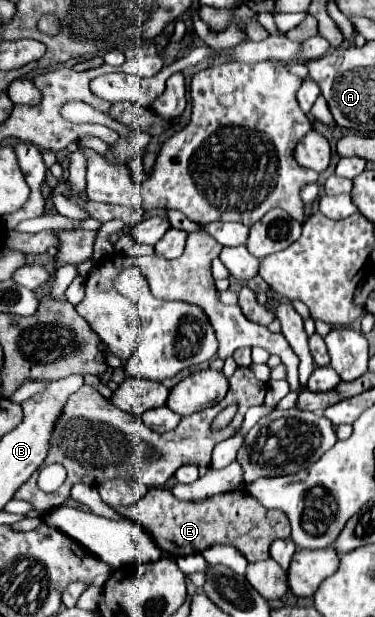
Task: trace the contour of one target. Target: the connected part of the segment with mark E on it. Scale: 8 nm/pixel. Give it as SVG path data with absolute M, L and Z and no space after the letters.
M149 487L147 493L133 505L115 507L115 511L135 521L151 535L151 539L163 553L175 557L201 553L213 545L231 545L239 553L243 553L249 563L255 563L269 559L269 545L275 539L287 539L291 535L289 519L281 511L265 509L247 491L219 493L205 501L185 503L175 499L175 495L171 495L171 489L167 487Z

